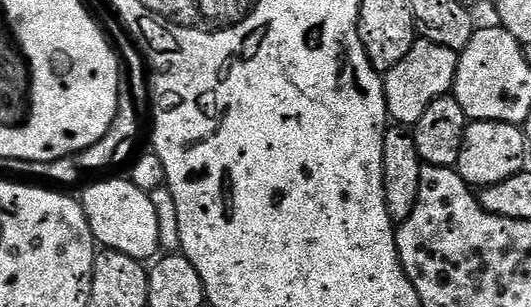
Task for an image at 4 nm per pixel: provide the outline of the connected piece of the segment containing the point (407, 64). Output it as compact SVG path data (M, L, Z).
M419 37L416 38L413 49L405 53L405 58L397 61L393 69L383 75L383 92L387 102L387 114L396 124L408 129L414 128L417 121L433 101L442 95L452 94L457 77L459 52L445 49L445 45L437 45L433 41Z

